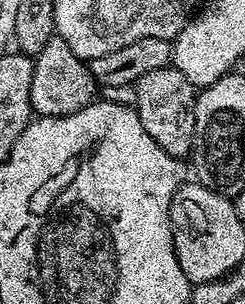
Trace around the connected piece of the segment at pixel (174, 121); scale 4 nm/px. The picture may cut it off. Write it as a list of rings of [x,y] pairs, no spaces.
[[[172,65],[164,69],[156,69],[152,73],[144,73],[138,82],[133,84],[133,108],[138,112],[140,125],[144,125],[144,133],[164,149],[173,159],[185,160],[189,156],[194,144],[194,130],[196,129],[196,101],[198,91]]]

